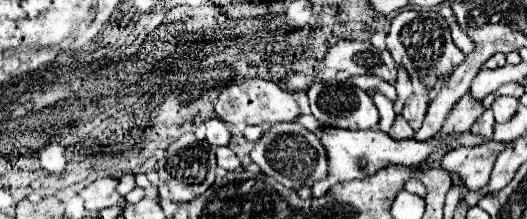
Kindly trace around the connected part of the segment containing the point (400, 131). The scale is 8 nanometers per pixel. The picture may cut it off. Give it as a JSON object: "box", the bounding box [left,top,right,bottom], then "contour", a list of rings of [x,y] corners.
{"box":[388,115,414,139],"contour":[[[398,115],[396,121],[394,121],[394,125],[392,125],[392,129],[388,131],[388,135],[394,137],[394,139],[408,139],[408,137],[414,135],[414,131],[412,131],[412,127],[406,123],[406,119],[404,119],[402,115]]]}

